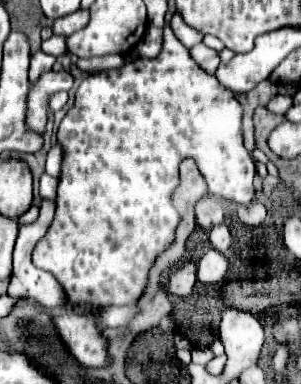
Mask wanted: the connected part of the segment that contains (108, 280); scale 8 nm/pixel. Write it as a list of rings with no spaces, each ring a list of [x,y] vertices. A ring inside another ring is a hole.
[[[166,24],[158,58],[136,58],[122,68],[88,76],[80,84],[76,102],[58,128],[58,144],[62,148],[58,208],[48,234],[38,242],[32,258],[34,266],[50,272],[66,294],[68,306],[62,310],[44,308],[52,322],[56,322],[66,350],[82,368],[106,368],[112,364],[112,358],[106,350],[108,340],[104,328],[96,322],[94,314],[106,306],[136,304],[148,286],[148,272],[156,258],[172,246],[176,226],[182,220],[172,206],[172,194],[180,184],[178,164],[184,158],[194,158],[212,194],[220,194],[240,206],[252,204],[254,164],[244,148],[242,104],[230,88],[222,86],[214,74],[204,72],[192,60],[190,50],[180,44],[170,24]],[[74,304],[86,306],[86,310],[78,314]]]

